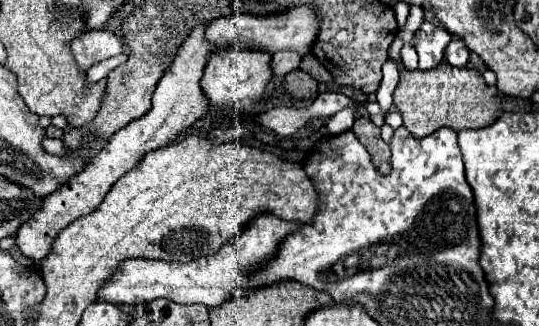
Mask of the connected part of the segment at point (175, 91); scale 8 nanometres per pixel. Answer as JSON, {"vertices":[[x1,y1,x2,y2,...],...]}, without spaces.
{"vertices":[[204,25,196,27,190,33,186,43,178,51,178,57,174,59,170,69,160,79,160,83,154,91,154,97,152,97,152,109,146,115,142,115,140,119,122,127,118,133,114,133,110,137,110,141,106,143,106,147,88,163,88,167,82,173,72,177,56,193,48,195,44,199,42,207,32,215,32,219,22,223,22,227,16,233,16,245,24,257,28,257,34,263,38,263,42,257,46,257,56,235,64,227,68,227,72,221,76,221,78,217,92,213,104,201,104,197,108,195,108,191,112,189,112,185,116,183,118,177,122,177,132,167,136,167,138,161,148,151,154,151,158,147,172,143,184,129,192,127,198,119,202,119,208,113,208,101,202,93,200,79,202,79,204,67,208,63,210,47,206,47,206,41,202,37,204,37]]}

